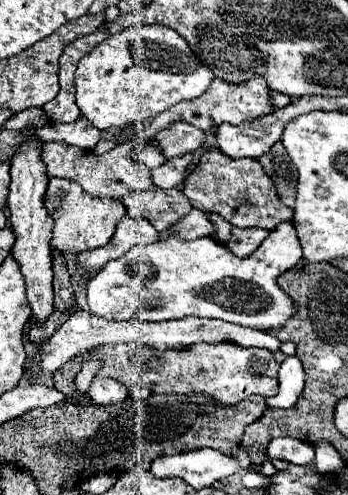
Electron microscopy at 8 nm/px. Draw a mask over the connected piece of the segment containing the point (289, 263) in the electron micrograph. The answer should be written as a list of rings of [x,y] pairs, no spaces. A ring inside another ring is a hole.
[[[289,221],[279,223],[259,249],[245,259],[235,257],[217,239],[185,241],[169,235],[165,241],[155,241],[147,247],[131,247],[121,259],[105,263],[87,283],[87,303],[93,315],[111,321],[167,321],[195,315],[253,329],[273,329],[295,313],[291,297],[279,289],[277,277],[295,267],[302,257],[295,227]]]

